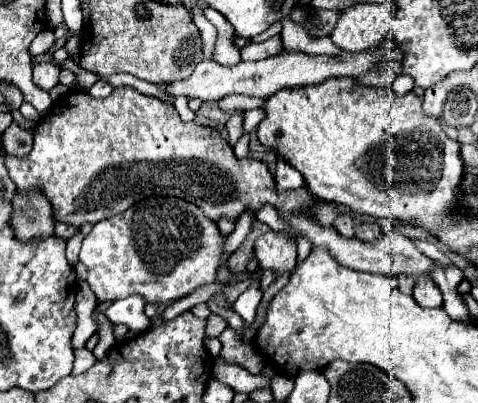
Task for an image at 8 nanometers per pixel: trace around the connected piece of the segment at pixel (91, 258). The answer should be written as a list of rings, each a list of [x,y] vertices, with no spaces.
[[[149,198],[143,202],[137,202],[133,208],[125,210],[125,214],[117,214],[107,220],[99,220],[87,238],[83,240],[81,252],[79,252],[79,262],[87,268],[87,284],[97,296],[97,302],[115,302],[127,296],[141,296],[149,304],[167,304],[173,300],[179,300],[193,290],[215,282],[219,266],[221,266],[221,256],[223,256],[223,246],[225,246],[225,236],[219,232],[217,224],[209,220],[201,208],[195,204],[189,204],[187,200],[181,198]]]

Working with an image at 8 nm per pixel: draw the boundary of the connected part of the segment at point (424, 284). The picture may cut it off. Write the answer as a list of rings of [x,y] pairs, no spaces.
[[[417,280],[413,298],[421,308],[441,308],[443,298],[433,280]]]

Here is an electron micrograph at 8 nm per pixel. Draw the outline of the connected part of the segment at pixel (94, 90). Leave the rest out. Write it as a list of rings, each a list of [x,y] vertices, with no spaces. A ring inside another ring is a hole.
[[[97,80],[97,82],[88,90],[88,94],[93,96],[93,98],[97,98],[97,100],[109,96],[111,92],[113,92],[113,86],[111,86],[109,82],[105,82],[105,80]]]

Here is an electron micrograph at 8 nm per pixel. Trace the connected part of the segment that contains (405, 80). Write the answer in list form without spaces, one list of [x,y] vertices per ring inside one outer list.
[[[401,74],[395,78],[393,88],[395,88],[395,94],[407,94],[409,90],[413,90],[413,78],[407,74]]]

